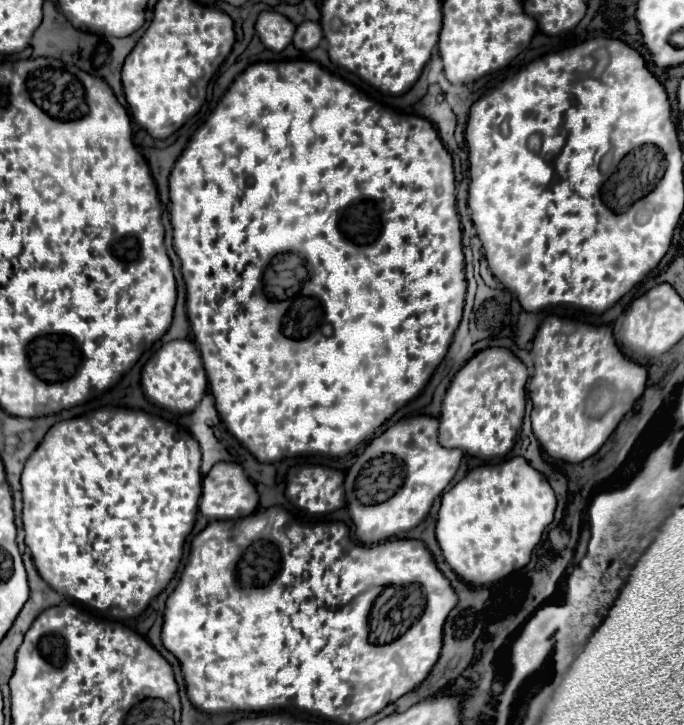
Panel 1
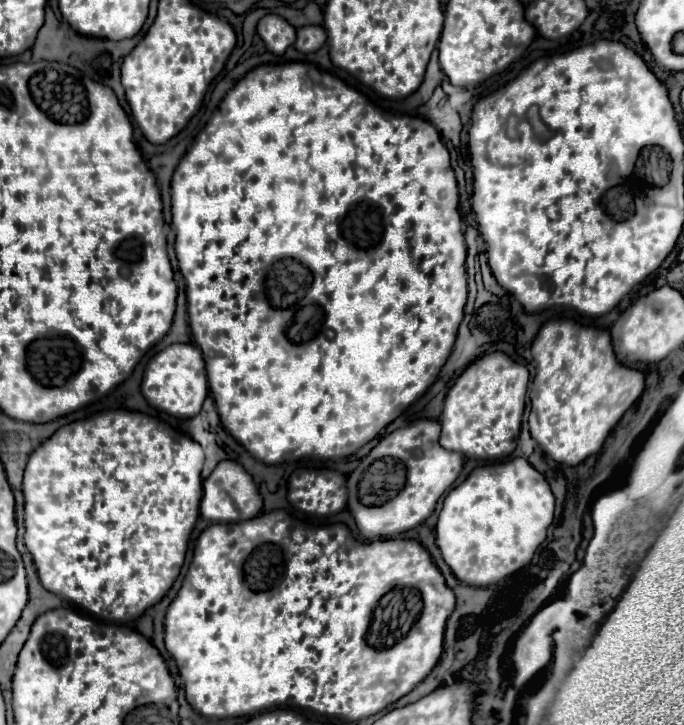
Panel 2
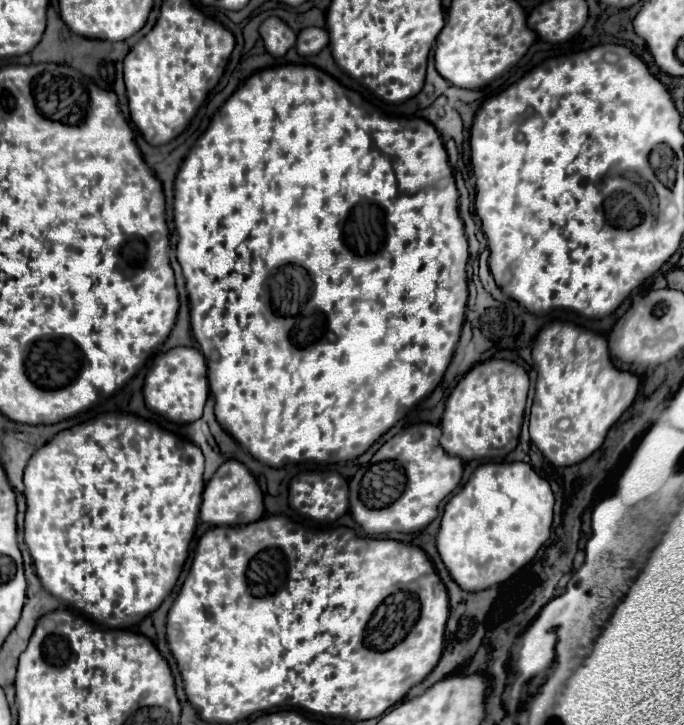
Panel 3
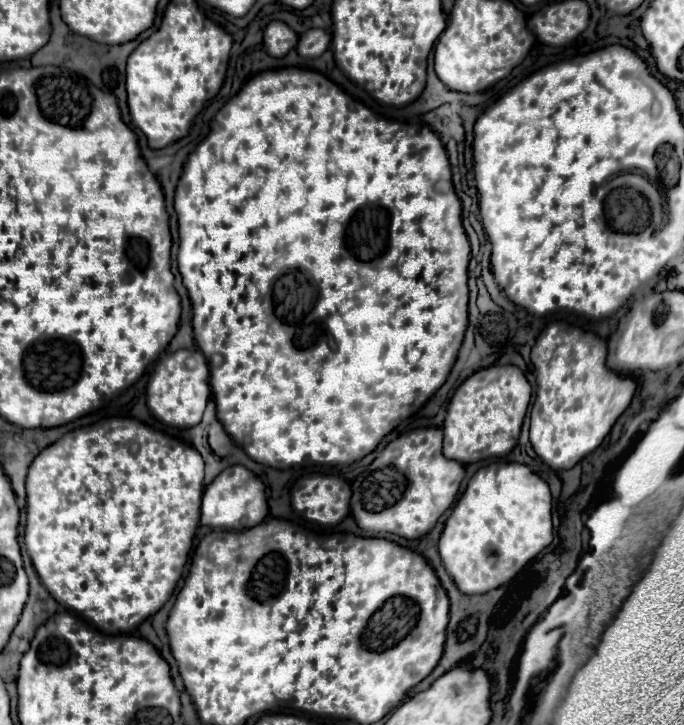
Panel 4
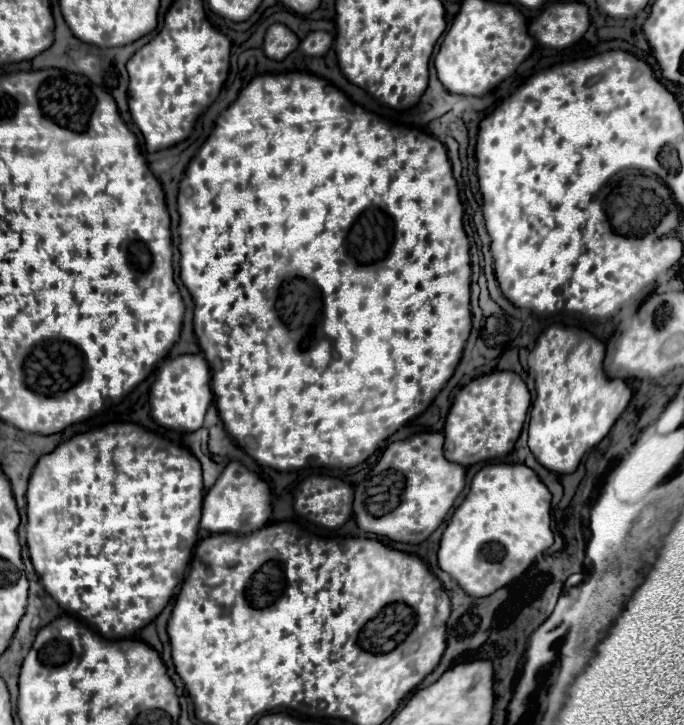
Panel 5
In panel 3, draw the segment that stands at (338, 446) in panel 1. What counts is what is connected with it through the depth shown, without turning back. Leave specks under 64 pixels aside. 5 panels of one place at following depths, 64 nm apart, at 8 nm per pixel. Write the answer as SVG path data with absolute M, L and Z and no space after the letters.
M286 64L260 70L222 104L208 130L184 158L174 182L174 224L180 236L176 258L186 278L192 334L208 360L208 382L216 400L216 420L262 464L280 468L286 462L302 460L328 464L354 460L388 432L406 410L414 408L442 382L464 324L468 300L468 240L458 216L458 190L446 148L436 128L426 120L388 120L378 116L360 94L344 88L314 66Z

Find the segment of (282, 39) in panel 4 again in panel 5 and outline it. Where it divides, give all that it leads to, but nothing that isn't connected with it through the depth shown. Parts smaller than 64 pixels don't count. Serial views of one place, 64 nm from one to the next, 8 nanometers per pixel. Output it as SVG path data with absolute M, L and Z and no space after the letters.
M272 24L268 28L264 38L264 54L270 60L282 62L296 48L298 48L298 38L290 28L286 28L284 24Z

